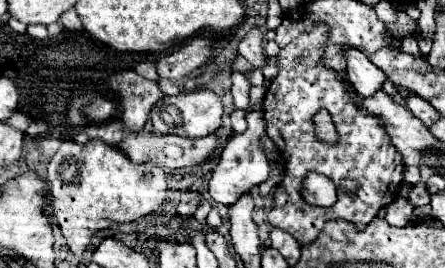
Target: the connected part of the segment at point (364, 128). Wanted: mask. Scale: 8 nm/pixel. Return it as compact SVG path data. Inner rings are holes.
M314 24L300 38L282 48L276 56L280 72L272 78L264 98L266 132L274 140L286 164L286 174L274 190L274 206L268 212L268 222L274 228L292 234L302 246L316 240L324 224L332 218L350 220L360 228L366 226L380 208L388 206L398 196L404 172L404 160L390 142L390 136L378 118L354 106L344 90L342 76L320 64L326 36L328 26ZM296 58L302 58L302 62L296 64ZM320 108L326 108L332 114L332 120L340 132L338 146L326 146L314 136L312 116ZM310 172L324 174L334 182L338 192L334 206L320 208L302 198L302 182Z

